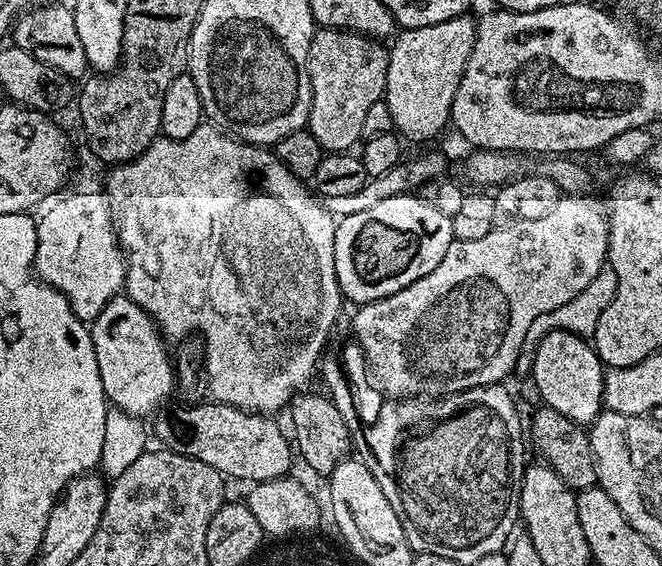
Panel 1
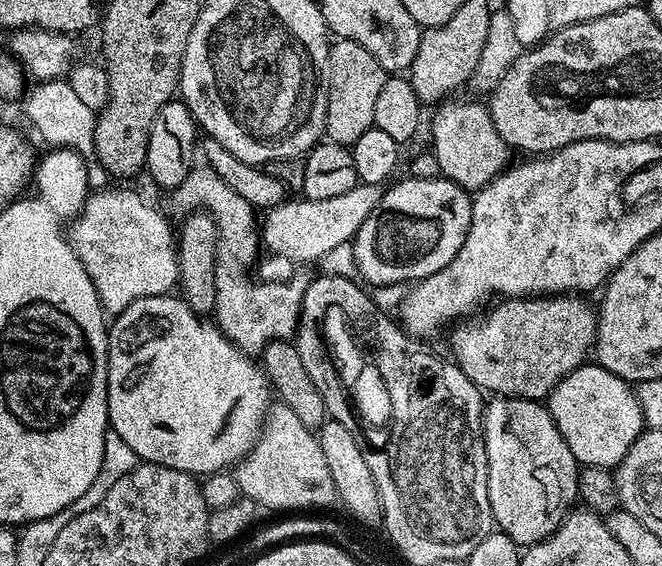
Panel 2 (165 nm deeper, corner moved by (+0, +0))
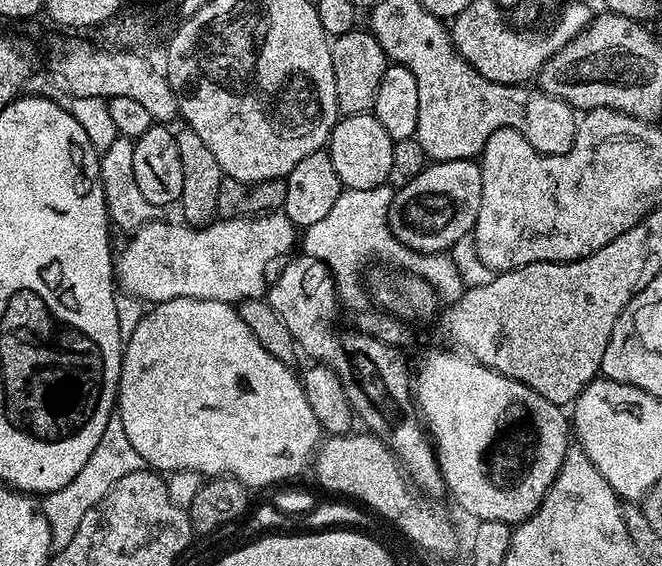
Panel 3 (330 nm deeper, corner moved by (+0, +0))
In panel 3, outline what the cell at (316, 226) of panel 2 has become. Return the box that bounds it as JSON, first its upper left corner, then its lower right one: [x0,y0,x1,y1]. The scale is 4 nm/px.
[114,211,298,305]

